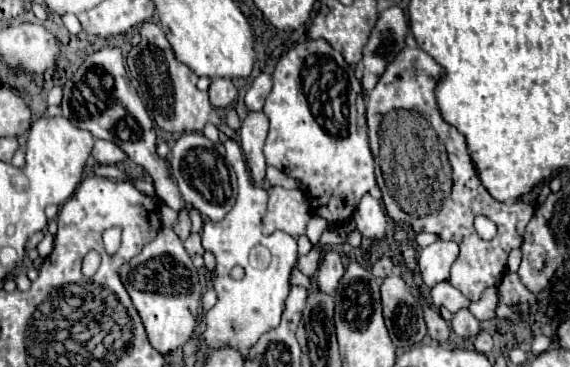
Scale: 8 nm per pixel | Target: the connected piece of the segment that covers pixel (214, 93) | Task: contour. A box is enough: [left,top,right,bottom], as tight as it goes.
[208,79,236,107]

